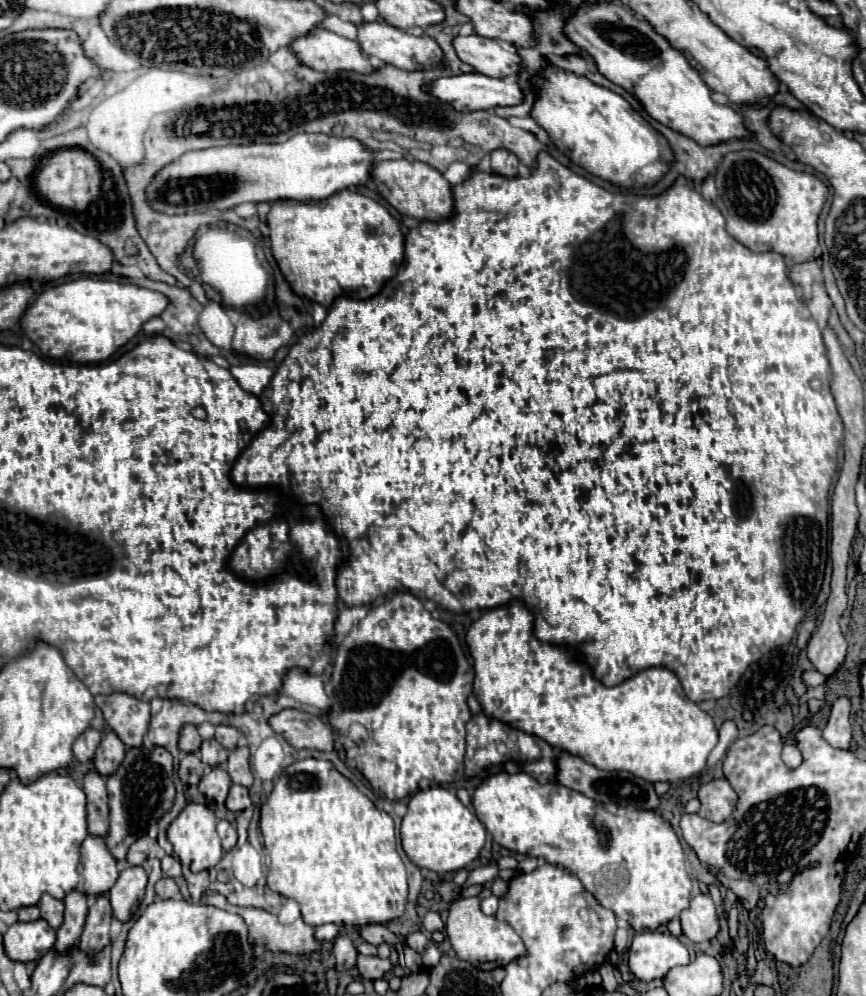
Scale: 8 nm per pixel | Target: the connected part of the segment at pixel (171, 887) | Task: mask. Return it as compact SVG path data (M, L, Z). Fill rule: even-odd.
M160 878L156 882L156 896L158 898L172 898L178 892L178 884L172 878Z

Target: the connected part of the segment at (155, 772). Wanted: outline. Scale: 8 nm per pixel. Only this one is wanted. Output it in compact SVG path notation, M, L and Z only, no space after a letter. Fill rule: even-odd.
M130 748L120 768L106 778L109 796L109 829L106 844L116 860L126 860L128 848L148 832L152 824L160 820L172 806L174 784L172 784L172 756L164 748L146 752L144 748Z

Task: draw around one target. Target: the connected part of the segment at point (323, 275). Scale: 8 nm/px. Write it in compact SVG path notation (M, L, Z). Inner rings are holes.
M352 190L322 202L278 200L268 212L272 254L298 296L330 306L340 296L368 300L398 272L404 234L396 218L372 198Z

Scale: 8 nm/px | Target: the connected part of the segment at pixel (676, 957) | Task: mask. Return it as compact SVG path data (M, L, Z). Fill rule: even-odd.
M670 932L636 934L628 952L628 966L638 980L662 980L670 968L688 964L686 946Z

